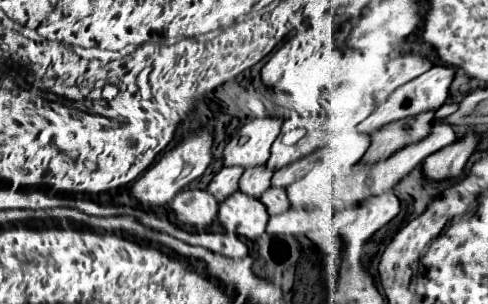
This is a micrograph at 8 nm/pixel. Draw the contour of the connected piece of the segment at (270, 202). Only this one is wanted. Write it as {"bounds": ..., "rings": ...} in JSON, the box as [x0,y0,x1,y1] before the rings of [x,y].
{"bounds":[260,188,290,216],"rings":[[[270,188],[270,190],[266,190],[262,194],[260,202],[266,206],[268,214],[272,214],[272,216],[274,214],[282,214],[282,212],[286,212],[290,208],[288,196],[286,196],[286,192],[282,188]]]}

